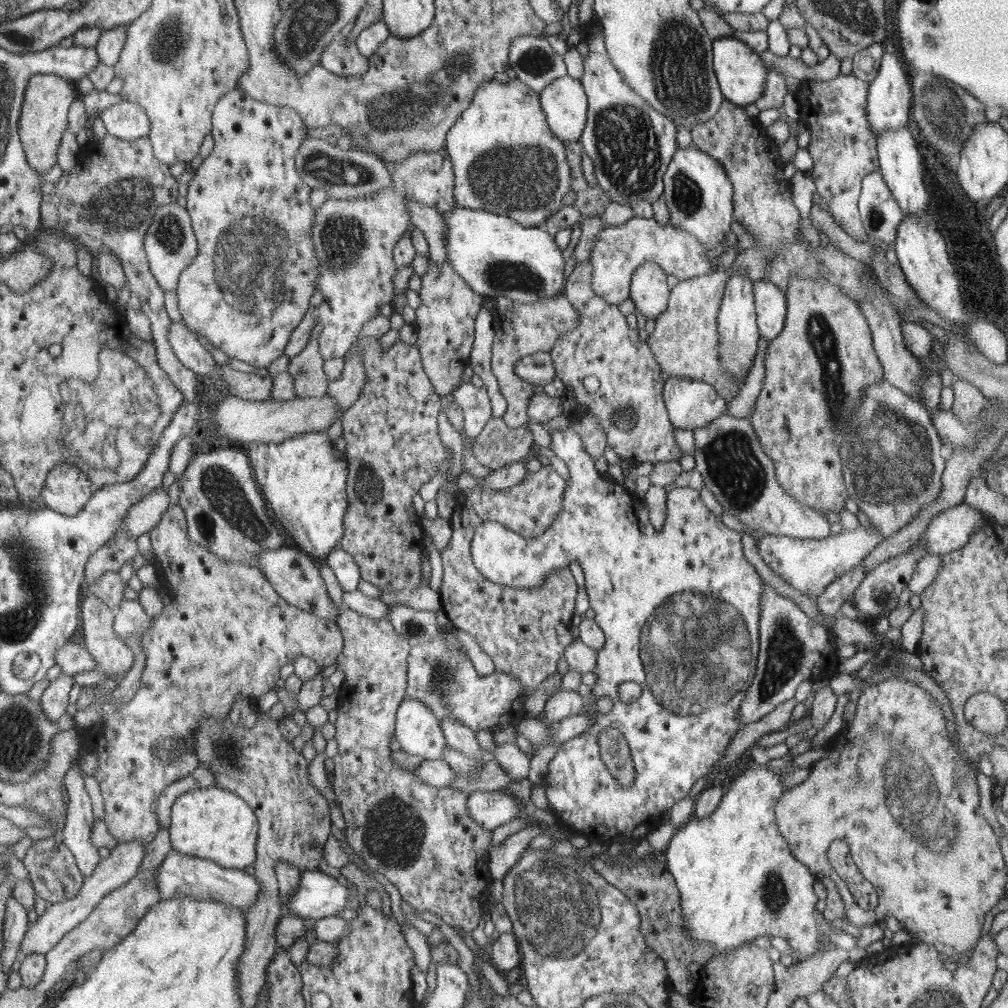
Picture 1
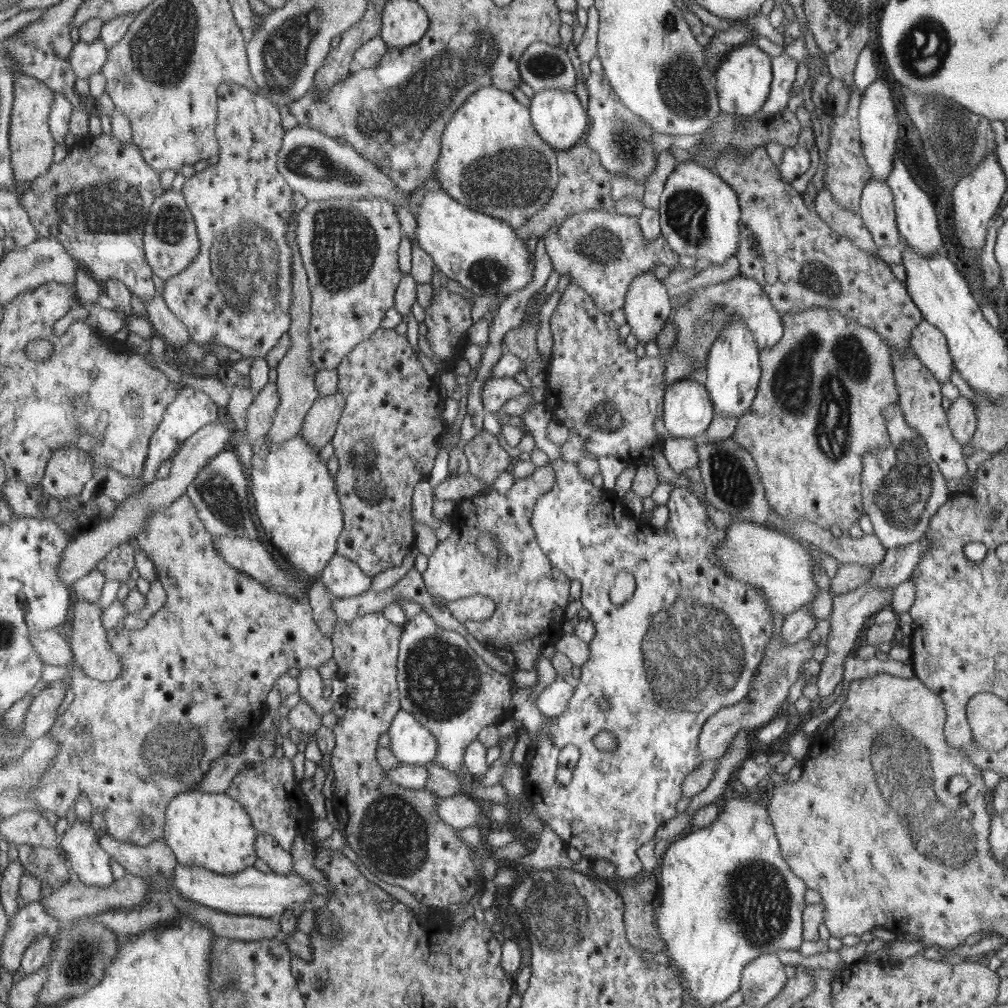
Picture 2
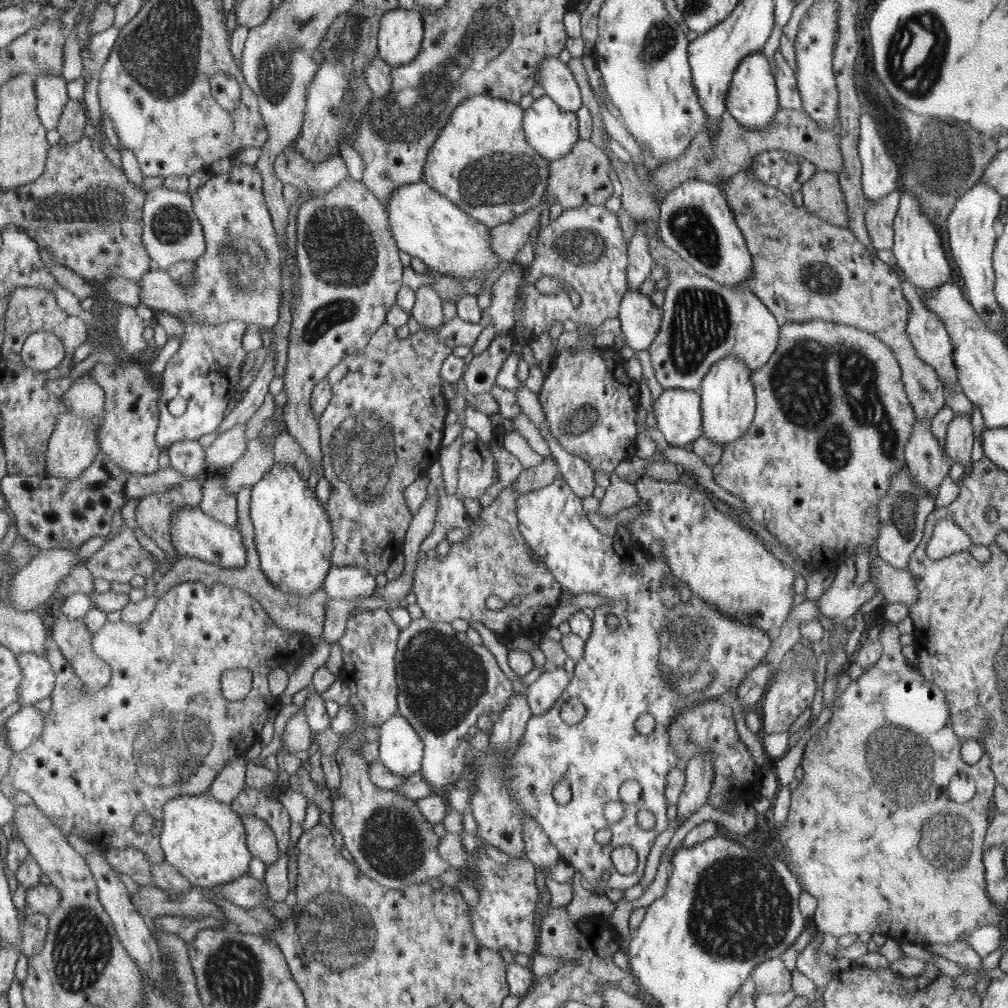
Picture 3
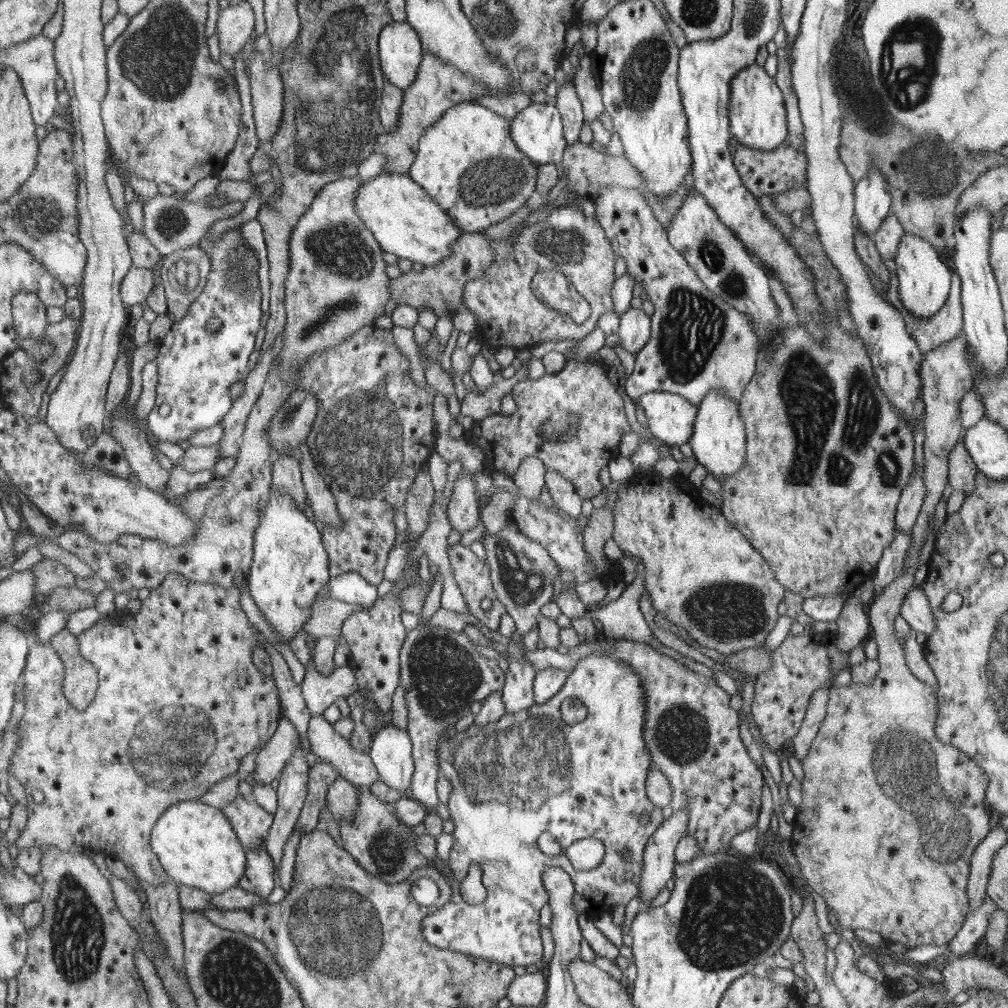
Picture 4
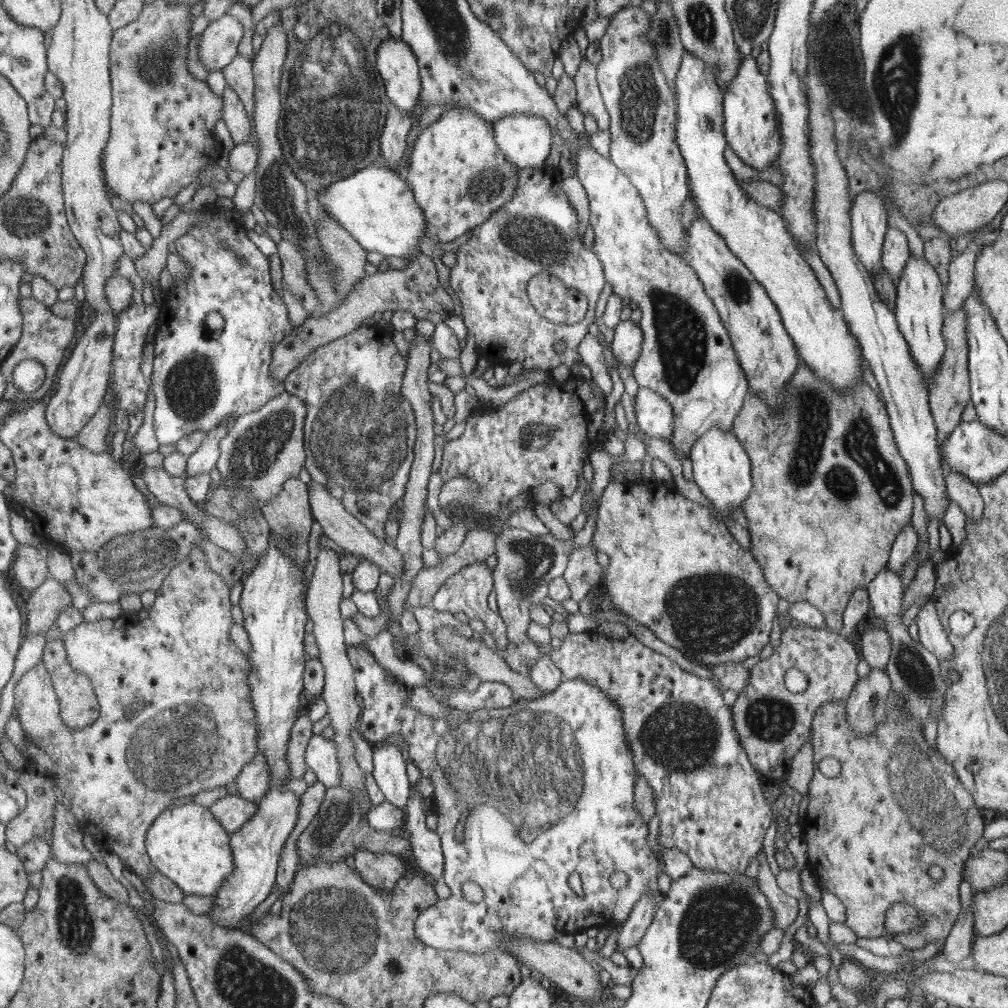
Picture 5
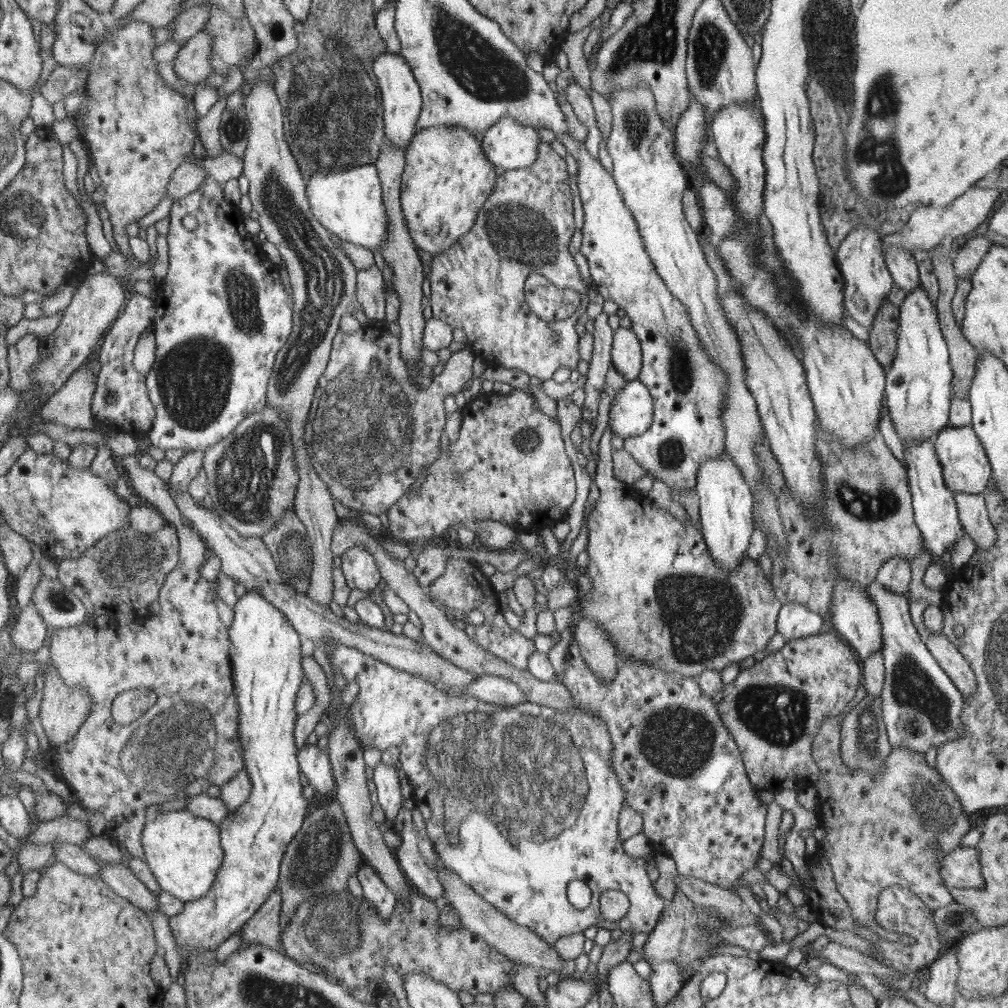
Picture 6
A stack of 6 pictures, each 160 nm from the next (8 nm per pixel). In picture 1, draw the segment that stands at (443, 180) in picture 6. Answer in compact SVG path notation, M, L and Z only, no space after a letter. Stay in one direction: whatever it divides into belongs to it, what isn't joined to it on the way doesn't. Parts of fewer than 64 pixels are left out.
M520 79L507 84L484 83L475 99L447 134L447 153L455 169L457 206L515 218L520 224L536 228L564 208L564 196L572 192L572 168L568 165L568 144L549 127L539 101L539 93Z

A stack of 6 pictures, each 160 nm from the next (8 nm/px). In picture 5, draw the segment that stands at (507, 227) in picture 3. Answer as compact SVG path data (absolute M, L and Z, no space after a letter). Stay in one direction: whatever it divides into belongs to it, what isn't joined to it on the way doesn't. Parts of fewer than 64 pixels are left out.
M421 252L404 270L378 271L371 276L367 275L362 283L356 285L355 291L348 296L348 299L330 314L322 316L321 319L307 318L302 326L298 326L292 335L288 335L274 348L271 376L284 383L287 376L295 372L306 357L318 347L328 345L363 326L363 321L371 318L376 312L398 310L410 311L418 321L427 319L434 322L435 326L444 323L454 314L453 301L438 285L437 270L432 256L426 256Z

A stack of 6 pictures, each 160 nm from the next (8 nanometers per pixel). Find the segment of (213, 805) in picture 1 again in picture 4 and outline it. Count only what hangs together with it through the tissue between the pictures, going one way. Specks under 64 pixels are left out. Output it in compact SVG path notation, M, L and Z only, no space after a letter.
M200 800L169 807L151 830L151 847L170 880L206 894L227 892L239 885L246 874L246 849L231 822L220 809Z

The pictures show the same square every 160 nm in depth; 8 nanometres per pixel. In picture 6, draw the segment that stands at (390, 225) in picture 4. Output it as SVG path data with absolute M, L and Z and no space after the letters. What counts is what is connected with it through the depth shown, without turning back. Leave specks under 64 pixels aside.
M364 164L359 167L350 168L342 172L328 170L317 172L306 178L307 180L307 197L311 205L311 211L315 219L323 224L328 232L333 232L341 240L352 244L359 244L372 252L379 252L381 246L389 235L389 223L387 217L387 205L383 199L383 185L379 179L378 169L373 164Z

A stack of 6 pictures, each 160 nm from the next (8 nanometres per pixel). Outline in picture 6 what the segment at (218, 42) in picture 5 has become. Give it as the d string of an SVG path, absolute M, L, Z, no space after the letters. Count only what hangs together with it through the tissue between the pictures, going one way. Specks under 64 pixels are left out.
M206 31L197 32L178 51L174 71L184 80L197 84L212 74L210 56L213 52L213 36Z

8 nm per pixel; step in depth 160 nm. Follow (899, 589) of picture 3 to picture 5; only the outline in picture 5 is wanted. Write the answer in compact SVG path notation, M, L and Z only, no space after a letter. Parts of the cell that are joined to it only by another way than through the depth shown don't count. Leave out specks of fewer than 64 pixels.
M928 601L918 611L916 624L920 642L940 661L951 661L953 646L950 644L934 603Z

